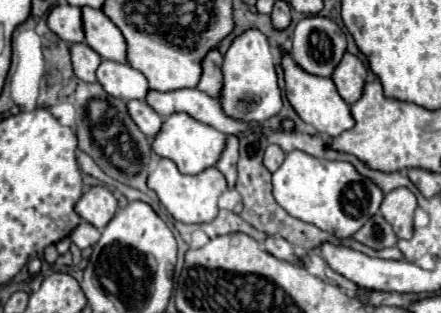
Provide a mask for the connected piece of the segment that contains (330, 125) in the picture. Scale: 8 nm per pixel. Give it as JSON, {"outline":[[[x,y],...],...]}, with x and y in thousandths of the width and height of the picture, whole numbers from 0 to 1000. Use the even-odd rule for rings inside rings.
{"outline":[[[658,169],[635,182],[635,214],[644,227],[649,316],[658,323],[658,335],[667,342],[667,355],[680,367],[685,387],[712,399],[726,425],[744,438],[762,438],[803,399],[803,380],[794,367],[794,335],[766,304],[748,246],[707,246],[707,233],[689,233],[689,220],[680,220],[671,195],[662,195]]]}

